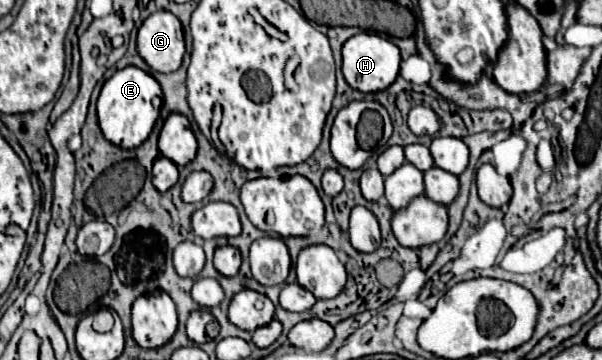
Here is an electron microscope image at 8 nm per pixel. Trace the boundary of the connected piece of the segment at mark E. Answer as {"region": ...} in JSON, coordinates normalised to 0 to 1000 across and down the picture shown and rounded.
{"region":[[[211,183],[204,194],[194,194],[171,233],[171,250],[161,278],[164,350],[174,383],[198,411],[228,411],[231,400],[238,400],[238,389],[244,389],[244,378],[251,372],[257,333],[264,328],[264,311],[251,289],[257,267],[271,267],[271,256],[254,211],[231,194],[228,183]]]}

